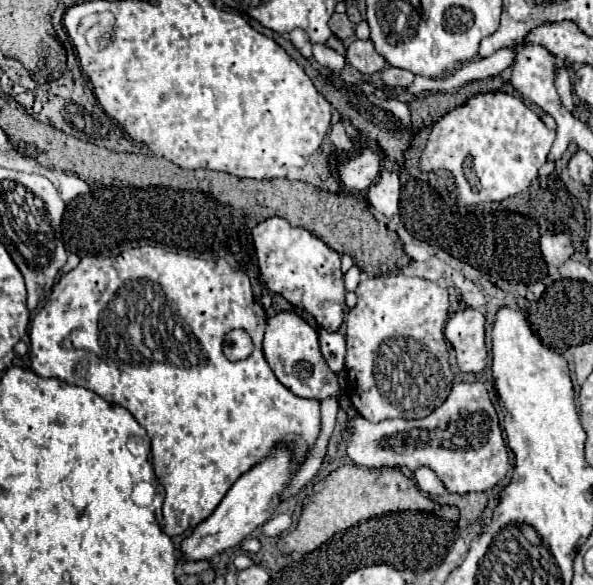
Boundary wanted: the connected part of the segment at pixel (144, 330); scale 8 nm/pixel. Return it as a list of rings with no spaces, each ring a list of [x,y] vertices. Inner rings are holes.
[[[143,246],[143,248],[127,250],[127,252],[123,252],[119,256],[113,256],[113,258],[87,256],[79,262],[79,266],[75,270],[61,276],[59,282],[53,286],[53,292],[51,292],[49,300],[35,314],[35,318],[31,322],[31,328],[29,328],[29,340],[31,340],[29,360],[31,360],[31,370],[37,376],[41,376],[41,378],[59,378],[67,384],[87,388],[87,390],[99,394],[109,404],[127,408],[135,416],[135,420],[147,430],[147,434],[151,438],[151,456],[153,456],[155,476],[165,486],[165,502],[163,502],[165,534],[167,536],[181,536],[181,534],[193,530],[203,520],[207,520],[213,514],[213,510],[217,508],[217,504],[223,500],[223,496],[227,494],[231,484],[241,474],[245,474],[251,466],[255,466],[261,458],[265,458],[277,442],[297,440],[297,462],[301,464],[307,456],[307,450],[315,444],[315,440],[319,436],[319,424],[321,424],[321,420],[319,420],[319,402],[299,398],[299,396],[291,394],[275,378],[273,370],[269,368],[269,364],[263,356],[261,344],[263,344],[265,320],[267,318],[265,318],[265,312],[263,312],[261,304],[253,298],[249,278],[241,270],[231,270],[227,260],[223,260],[223,258],[219,258],[219,260],[199,260],[199,258],[191,258],[191,256],[165,252],[161,248]],[[235,328],[245,328],[245,332],[253,338],[253,344],[255,344],[253,354],[249,358],[241,360],[241,362],[229,362],[223,356],[223,350],[221,350],[225,334],[229,330],[235,330]]]

